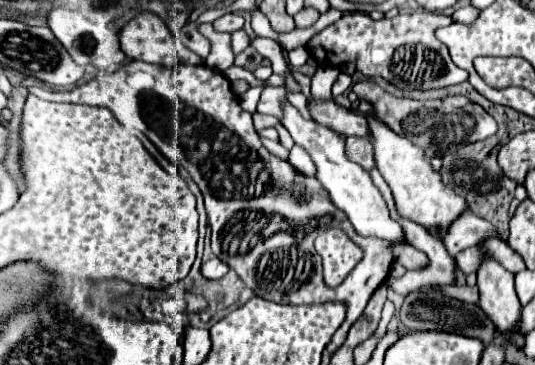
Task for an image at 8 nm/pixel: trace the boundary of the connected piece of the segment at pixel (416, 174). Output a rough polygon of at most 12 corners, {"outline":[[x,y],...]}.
{"outline":[[368,113],[376,167],[398,213],[440,227],[468,209],[424,149]]}

